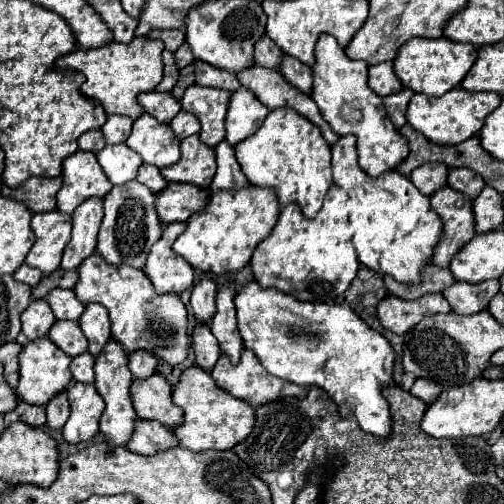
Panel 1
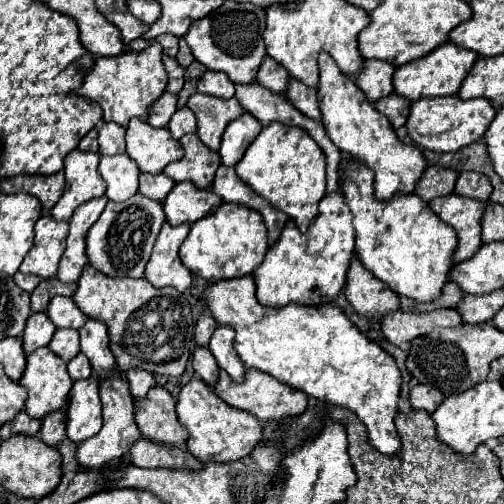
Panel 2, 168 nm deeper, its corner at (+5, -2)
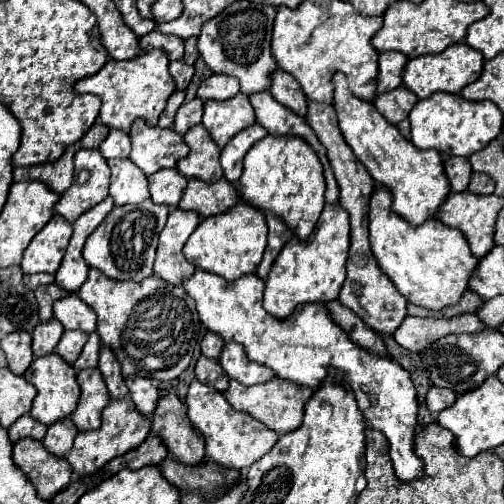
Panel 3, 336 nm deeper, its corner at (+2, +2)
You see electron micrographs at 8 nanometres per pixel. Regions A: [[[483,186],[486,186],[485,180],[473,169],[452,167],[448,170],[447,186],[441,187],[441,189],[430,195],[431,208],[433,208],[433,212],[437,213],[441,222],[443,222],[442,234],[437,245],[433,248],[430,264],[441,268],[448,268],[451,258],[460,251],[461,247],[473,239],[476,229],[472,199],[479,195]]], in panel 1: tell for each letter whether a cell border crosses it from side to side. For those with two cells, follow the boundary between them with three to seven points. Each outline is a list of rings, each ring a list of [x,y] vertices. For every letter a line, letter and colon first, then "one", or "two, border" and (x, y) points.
A: two, border (447, 186), (459, 190), (471, 199)

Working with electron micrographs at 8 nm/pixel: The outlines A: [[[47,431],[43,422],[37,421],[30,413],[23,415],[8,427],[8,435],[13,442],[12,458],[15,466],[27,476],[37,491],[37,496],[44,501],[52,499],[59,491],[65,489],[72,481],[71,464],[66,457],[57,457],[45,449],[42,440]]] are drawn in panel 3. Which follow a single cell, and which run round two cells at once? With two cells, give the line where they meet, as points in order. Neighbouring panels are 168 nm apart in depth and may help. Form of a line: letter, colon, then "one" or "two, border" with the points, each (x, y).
A: two, border (41, 440), (24, 437), (13, 442)

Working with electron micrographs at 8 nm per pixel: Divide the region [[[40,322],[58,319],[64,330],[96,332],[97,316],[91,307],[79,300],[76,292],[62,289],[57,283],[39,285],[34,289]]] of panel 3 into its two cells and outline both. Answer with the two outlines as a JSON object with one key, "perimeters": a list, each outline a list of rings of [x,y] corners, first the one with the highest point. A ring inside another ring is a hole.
{"perimeters":[[[[57,283],[39,285],[34,289],[35,298],[38,304],[38,316],[40,322],[47,322],[54,318],[53,304],[58,299],[63,299],[70,295],[70,291],[62,289]]],[[[76,292],[55,301],[53,316],[63,324],[64,330],[78,330],[90,334],[96,332],[97,316],[91,307],[79,300]]]]}

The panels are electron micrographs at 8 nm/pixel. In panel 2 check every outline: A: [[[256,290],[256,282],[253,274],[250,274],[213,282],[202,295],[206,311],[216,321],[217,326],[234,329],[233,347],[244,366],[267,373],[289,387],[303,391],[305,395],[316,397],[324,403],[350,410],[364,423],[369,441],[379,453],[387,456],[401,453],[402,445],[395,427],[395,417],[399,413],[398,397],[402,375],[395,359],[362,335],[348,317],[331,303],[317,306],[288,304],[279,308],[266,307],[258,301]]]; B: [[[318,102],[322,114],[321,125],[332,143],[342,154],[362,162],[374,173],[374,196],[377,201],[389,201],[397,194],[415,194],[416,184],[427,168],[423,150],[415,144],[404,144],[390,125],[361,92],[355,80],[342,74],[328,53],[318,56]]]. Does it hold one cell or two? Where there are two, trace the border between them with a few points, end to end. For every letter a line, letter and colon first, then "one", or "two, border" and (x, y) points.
A: one
B: one

